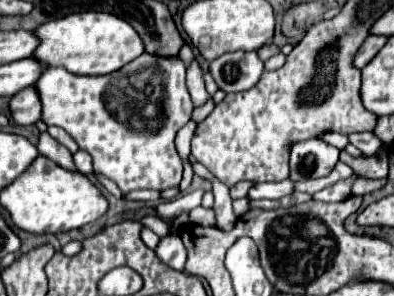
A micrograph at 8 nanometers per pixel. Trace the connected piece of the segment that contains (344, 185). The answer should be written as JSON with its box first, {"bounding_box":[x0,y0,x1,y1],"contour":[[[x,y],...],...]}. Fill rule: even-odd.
{"bounding_box":[313,174,359,202],"contour":[[[351,174],[349,178],[339,180],[337,184],[333,184],[333,186],[329,186],[329,188],[317,192],[313,198],[315,198],[315,200],[323,200],[323,202],[341,202],[341,200],[345,200],[347,196],[351,196],[351,186],[355,184],[357,178],[359,178],[357,174]]]}

